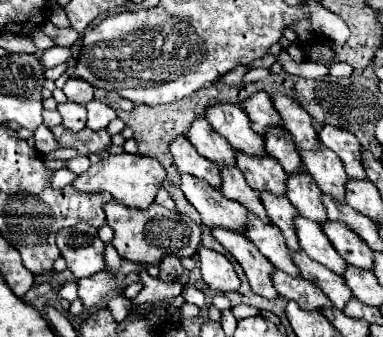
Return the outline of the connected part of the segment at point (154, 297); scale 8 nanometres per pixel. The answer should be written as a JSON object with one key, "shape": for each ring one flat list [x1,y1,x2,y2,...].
{"shape":[[138,266,138,276,142,280,143,288,140,293,131,300,133,308,142,307,146,302,160,302,180,296,182,282,162,282,160,278,154,278,147,272,145,266]]}

